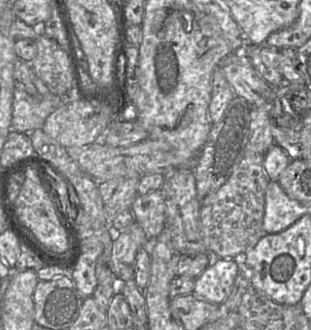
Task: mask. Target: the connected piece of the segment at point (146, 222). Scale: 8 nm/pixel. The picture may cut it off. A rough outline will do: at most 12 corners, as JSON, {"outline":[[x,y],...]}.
{"outline":[[161,189],[137,196],[134,221],[155,241],[166,220]]}

